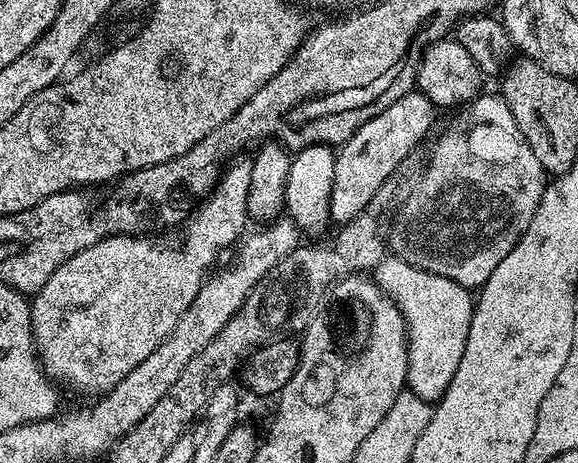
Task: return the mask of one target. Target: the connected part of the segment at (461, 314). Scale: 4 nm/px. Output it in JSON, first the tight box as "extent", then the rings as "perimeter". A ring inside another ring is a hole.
{"extent":[371,254,475,404],"perimeter":[[[394,254],[379,261],[379,265],[371,271],[371,278],[377,288],[384,293],[385,298],[397,306],[405,322],[405,338],[409,340],[409,360],[405,378],[408,390],[414,391],[427,402],[436,404],[451,385],[451,377],[455,377],[455,369],[459,369],[459,360],[463,358],[463,349],[467,349],[467,333],[471,329],[475,302],[470,288],[459,285],[447,277],[427,273],[415,265],[407,265],[407,261]]]}

